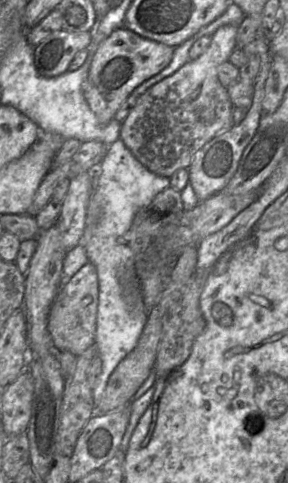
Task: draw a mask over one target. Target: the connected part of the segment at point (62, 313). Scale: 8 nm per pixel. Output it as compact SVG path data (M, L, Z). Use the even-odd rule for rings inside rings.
M87 263L73 277L66 279L55 299L48 320L55 352L69 351L76 357L95 344L99 304L96 267Z

